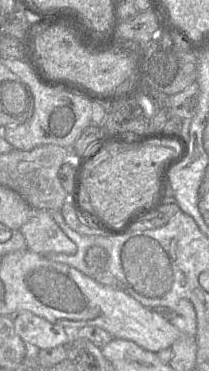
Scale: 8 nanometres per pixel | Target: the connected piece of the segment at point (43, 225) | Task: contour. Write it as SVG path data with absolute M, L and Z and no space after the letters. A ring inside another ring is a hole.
M35 210L20 231L27 248L39 255L46 257L54 253L73 255L77 251L76 244L66 236L48 211Z

